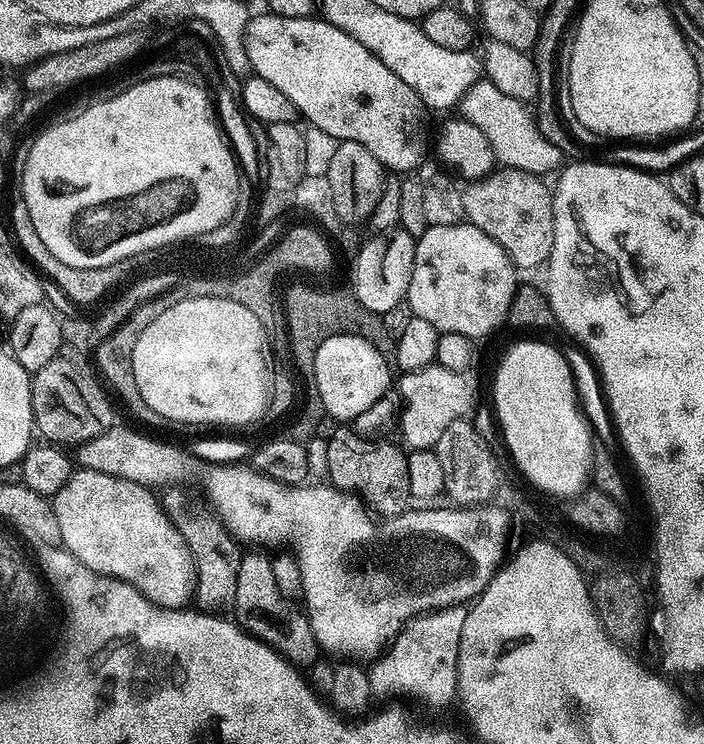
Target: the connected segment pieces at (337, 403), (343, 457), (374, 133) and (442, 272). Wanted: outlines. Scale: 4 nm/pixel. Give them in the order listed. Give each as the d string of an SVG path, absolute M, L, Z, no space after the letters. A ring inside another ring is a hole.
M336 336L326 338L322 342L322 346L318 348L318 354L314 358L313 374L311 379L314 383L314 389L321 398L324 412L332 415L334 419L340 420L336 422L351 422L357 420L362 414L366 414L366 410L370 410L370 406L374 406L374 402L378 402L378 398L382 398L382 394L390 391L388 384L392 380L392 376L388 373L388 364L385 353L380 352L366 338L356 336Z
M340 426L333 436L327 437L327 465L329 472L327 479L330 481L331 487L340 488L343 492L354 492L365 505L377 517L387 518L390 516L400 516L403 512L409 511L410 505L413 503L410 494L410 474L406 470L406 462L408 461L405 449L399 443L391 444L385 438L369 438L366 436L357 436L351 427Z
M263 14L264 16L253 15L248 21L248 29L244 35L244 45L246 46L246 54L250 58L250 66L253 73L260 76L266 82L270 82L270 86L282 90L282 94L286 94L286 98L290 98L292 105L296 107L297 113L301 117L305 116L310 123L316 128L321 128L328 136L333 136L333 141L339 142L349 140L350 142L358 142L358 146L362 146L366 150L370 150L370 154L374 154L374 158L378 158L380 165L392 174L412 174L417 170L416 167L424 160L424 155L430 152L430 140L428 144L428 116L429 109L425 108L424 103L418 98L418 94L410 86L406 86L406 82L402 82L402 78L398 78L398 74L394 74L394 70L389 70L386 66L382 66L382 62L378 62L378 58L374 58L374 54L370 54L370 50L366 50L366 46L362 46L362 42L358 42L354 38L350 38L350 34L346 34L342 30L338 30L338 26L330 26L330 22L326 22L323 18L282 18L271 14Z
M469 222L450 225L434 225L427 228L416 241L414 270L410 274L410 286L406 302L412 308L412 315L426 318L437 332L453 332L469 336L474 342L479 336L488 336L508 319L510 302L518 287L518 268L498 241Z

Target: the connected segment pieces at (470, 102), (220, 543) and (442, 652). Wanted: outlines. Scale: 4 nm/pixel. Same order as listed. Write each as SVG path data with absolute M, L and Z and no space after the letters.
M481 78L470 86L458 104L459 115L485 135L495 159L503 167L517 168L519 171L528 171L532 175L544 178L547 177L547 172L555 173L565 163L566 157L560 153L560 148L554 141L547 140L540 133L540 128L536 125L537 117L530 108L528 113L528 108L529 105L525 101L502 94L502 91L487 78Z
M168 490L163 493L162 503L165 512L168 513L170 522L178 530L178 534L182 534L182 538L186 542L186 546L192 555L192 561L196 567L196 590L194 593L194 604L199 611L209 614L224 614L228 608L234 605L234 594L238 590L238 566L240 565L240 557L242 548L239 543L225 528L224 523L220 521L219 516L212 511L207 503L199 504L196 500L191 500L186 493L180 492L184 490Z
M457 606L412 620L371 665L368 681L373 697L409 696L428 708L444 708L451 700L453 703L457 699L456 675L462 622L466 622L467 613L467 607Z

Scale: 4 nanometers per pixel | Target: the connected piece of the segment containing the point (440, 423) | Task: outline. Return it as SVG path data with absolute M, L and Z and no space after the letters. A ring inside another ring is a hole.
M439 366L405 372L399 377L398 391L402 407L398 417L398 429L404 435L403 443L409 449L435 449L438 438L445 429L469 415L467 412L472 408L472 384L468 379L465 373Z

